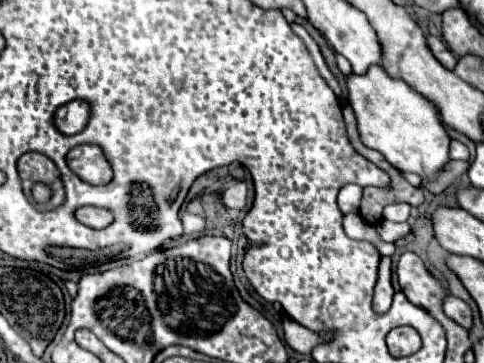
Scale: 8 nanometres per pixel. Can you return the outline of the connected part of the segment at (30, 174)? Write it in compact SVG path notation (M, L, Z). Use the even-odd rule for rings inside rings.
M28 152L22 155L17 162L17 170L21 179L23 192L30 201L32 197L32 186L36 182L45 182L53 188L53 200L49 200L43 206L37 206L39 210L55 210L65 202L64 188L61 188L59 176L50 171L58 171L54 162L41 153Z

